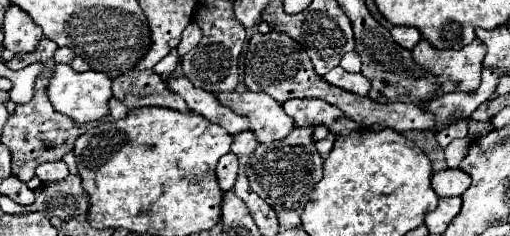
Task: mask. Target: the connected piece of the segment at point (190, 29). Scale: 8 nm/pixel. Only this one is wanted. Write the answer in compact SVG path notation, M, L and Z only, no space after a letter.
M194 21L184 29L184 33L182 33L182 41L180 41L180 45L178 45L178 53L180 53L180 57L184 57L190 49L194 49L196 47L196 43L200 41L200 29L194 25Z

